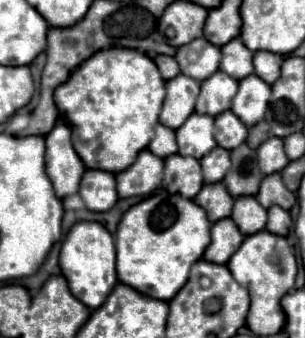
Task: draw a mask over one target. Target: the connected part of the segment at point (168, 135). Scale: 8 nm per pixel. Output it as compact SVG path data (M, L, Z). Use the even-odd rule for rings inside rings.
M156 125L154 127L154 139L150 141L148 149L154 153L154 155L160 155L160 159L166 159L168 155L174 155L178 153L178 145L176 145L176 135L170 127L164 127L164 125Z

